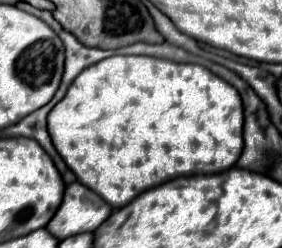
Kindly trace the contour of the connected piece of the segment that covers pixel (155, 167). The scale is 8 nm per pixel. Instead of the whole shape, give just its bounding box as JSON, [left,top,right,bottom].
[48,56,244,208]

